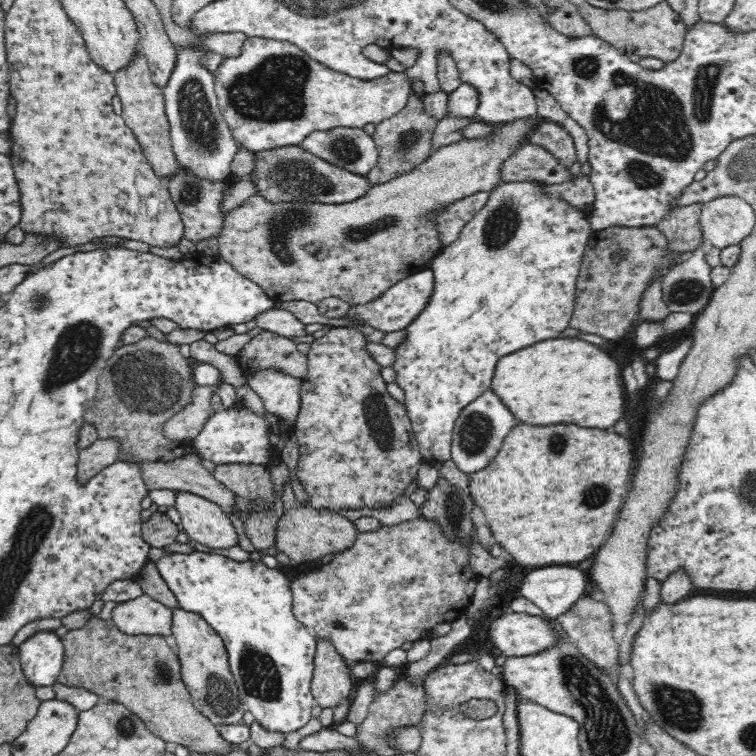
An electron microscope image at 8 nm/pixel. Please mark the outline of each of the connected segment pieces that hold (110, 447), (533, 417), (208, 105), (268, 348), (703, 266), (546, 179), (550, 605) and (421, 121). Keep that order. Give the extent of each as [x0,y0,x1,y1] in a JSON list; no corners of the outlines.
[[76,438,119,484],[492,337,624,428],[163,48,241,184],[237,330,308,379],[660,246,715,315],[499,142,574,185],[518,566,589,619],[365,92,438,187]]

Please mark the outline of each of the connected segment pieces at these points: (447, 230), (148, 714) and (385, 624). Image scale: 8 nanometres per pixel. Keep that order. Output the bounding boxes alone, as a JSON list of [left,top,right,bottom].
[[439,193,490,246],[57,616,232,753],[290,519,479,667]]

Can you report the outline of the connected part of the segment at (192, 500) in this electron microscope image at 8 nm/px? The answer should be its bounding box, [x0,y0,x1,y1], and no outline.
[176,492,240,550]

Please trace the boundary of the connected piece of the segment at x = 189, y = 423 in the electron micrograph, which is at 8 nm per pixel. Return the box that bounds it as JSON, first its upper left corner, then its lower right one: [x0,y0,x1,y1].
[163,384,218,440]

